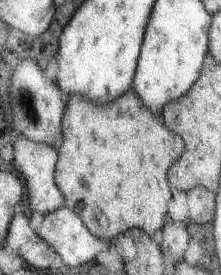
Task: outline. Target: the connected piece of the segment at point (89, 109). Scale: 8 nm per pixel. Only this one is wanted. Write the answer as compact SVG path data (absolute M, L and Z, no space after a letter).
M131 86L126 90L124 95L113 100L112 103L105 105L92 104L78 95L68 95L65 97L65 100L64 112L61 116L63 140L60 143L60 146L57 146L56 148L57 162L56 167L53 170L54 184L63 196L63 206L73 209L74 212L81 217L81 221L85 224L85 227L89 229L89 232L107 243L109 241L112 242L116 236L133 228L140 229L149 237L152 237L152 234L154 234L156 230L162 230L164 227L164 218L166 218L166 212L168 212L166 204L168 204L168 200L170 200L170 188L168 188L169 182L166 182L166 170L172 168L172 164L178 160L182 151L185 150L184 141L176 133L167 129L164 124L162 124L162 120L159 121L157 117L142 104L139 96L133 91Z

